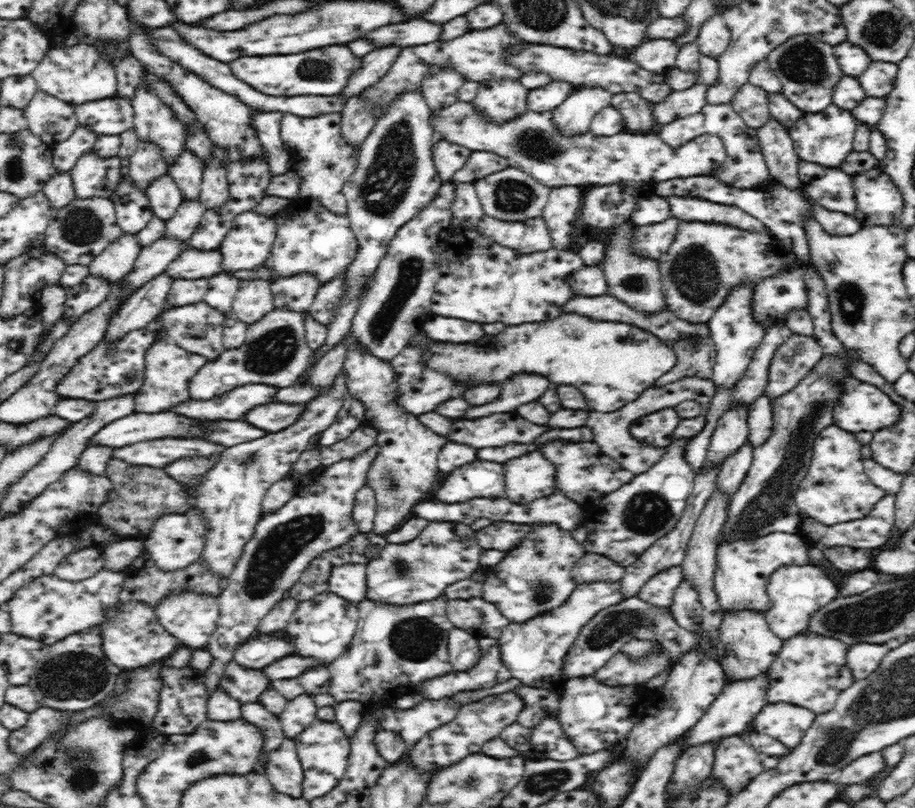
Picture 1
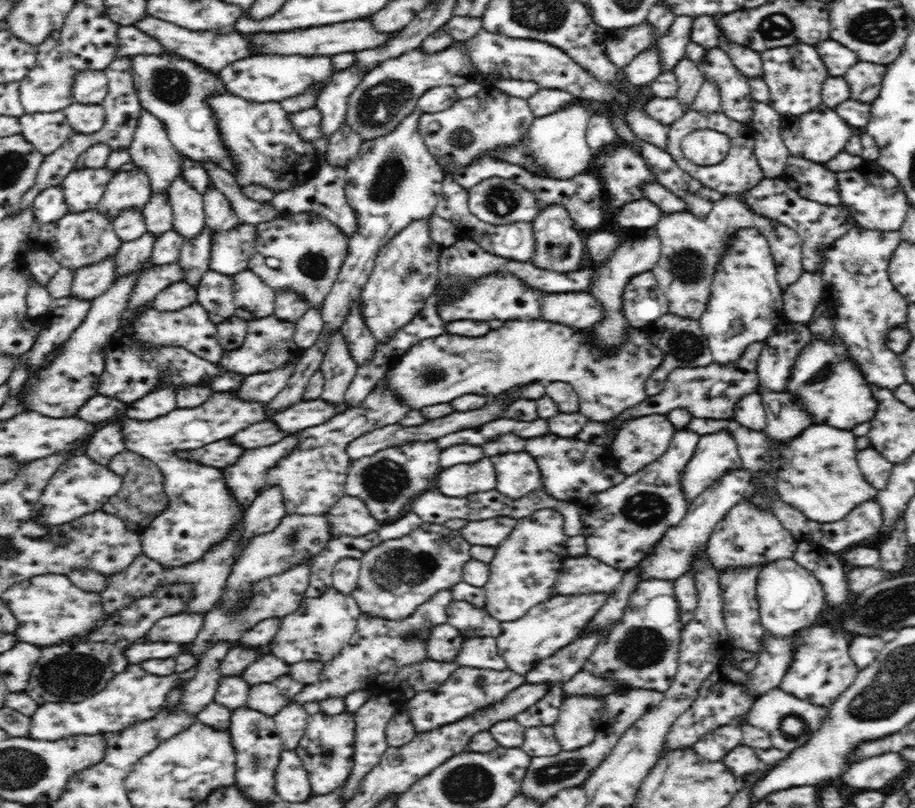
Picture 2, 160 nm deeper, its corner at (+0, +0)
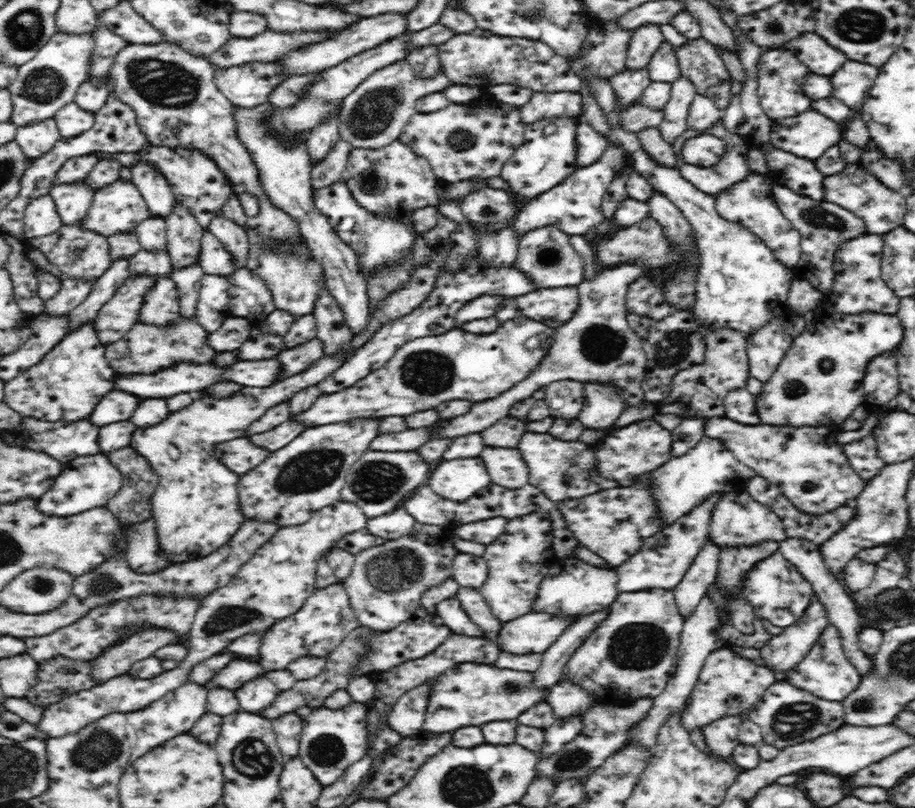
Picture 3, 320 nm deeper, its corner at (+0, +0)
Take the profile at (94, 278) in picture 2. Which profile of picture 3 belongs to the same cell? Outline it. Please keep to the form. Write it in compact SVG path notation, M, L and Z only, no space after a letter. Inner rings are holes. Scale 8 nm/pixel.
M61 276L62 286L58 293L54 295L50 300L46 301L44 306L44 312L42 315L46 317L60 317L69 315L69 313L77 308L86 300L86 297L92 292L92 283L88 281L82 281L80 279L74 279Z

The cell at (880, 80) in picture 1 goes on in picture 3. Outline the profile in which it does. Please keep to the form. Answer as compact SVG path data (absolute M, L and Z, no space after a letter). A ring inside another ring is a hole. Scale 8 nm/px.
M847 60L829 76L832 83L832 97L836 97L852 110L860 110L878 73L878 67Z

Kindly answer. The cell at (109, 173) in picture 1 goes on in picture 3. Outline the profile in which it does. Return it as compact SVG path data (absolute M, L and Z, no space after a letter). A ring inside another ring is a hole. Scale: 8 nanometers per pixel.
M85 179L72 184L54 185L49 195L55 202L57 213L63 224L76 224L86 216L93 201L96 188L92 188Z

